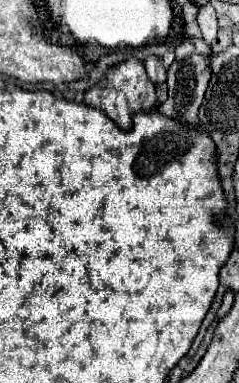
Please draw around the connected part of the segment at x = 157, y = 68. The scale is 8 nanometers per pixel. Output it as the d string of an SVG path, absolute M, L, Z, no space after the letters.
M149 57L149 59L145 61L145 69L147 69L147 75L149 75L149 79L151 79L155 85L161 85L161 83L165 83L167 71L165 71L165 67L163 67L161 59L157 59L157 57Z

